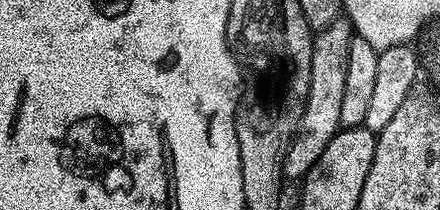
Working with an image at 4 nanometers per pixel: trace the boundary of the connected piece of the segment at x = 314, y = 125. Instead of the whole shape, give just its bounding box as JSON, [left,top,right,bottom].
[283,21,354,179]

